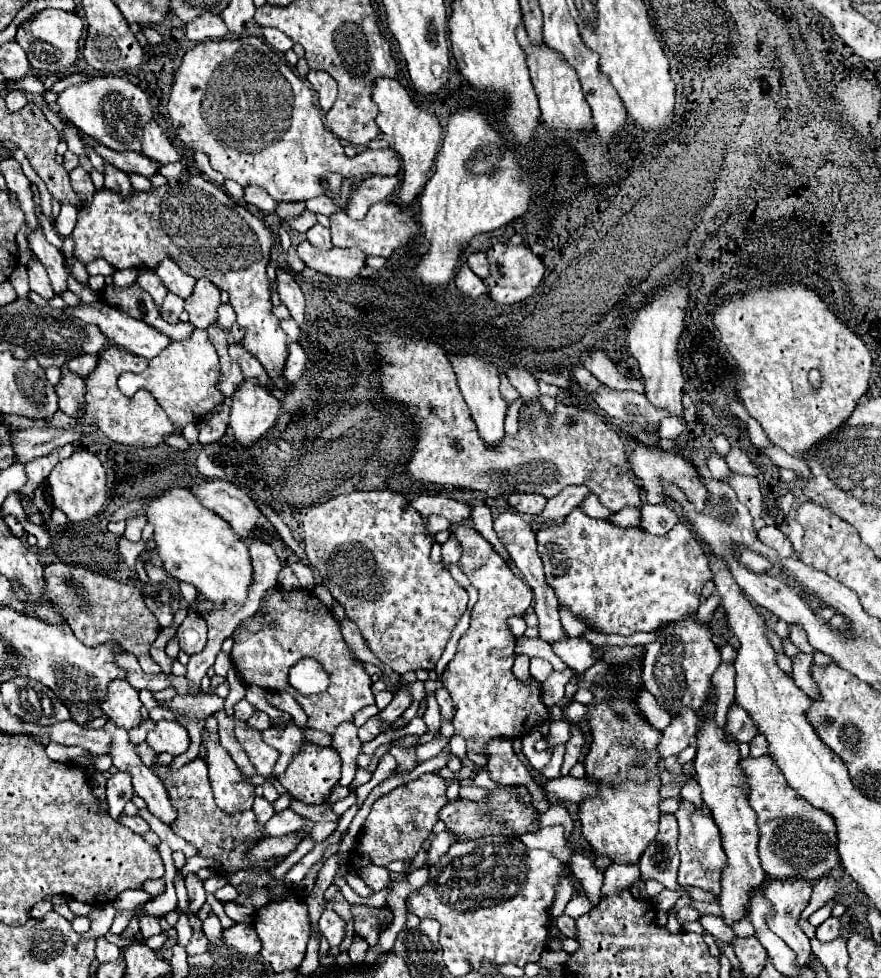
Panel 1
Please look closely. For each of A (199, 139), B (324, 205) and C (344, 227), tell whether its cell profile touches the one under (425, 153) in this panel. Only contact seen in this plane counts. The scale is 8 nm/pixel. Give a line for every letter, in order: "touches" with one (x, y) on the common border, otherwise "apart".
A: touches (398, 157)
B: apart
C: touches (400, 204)

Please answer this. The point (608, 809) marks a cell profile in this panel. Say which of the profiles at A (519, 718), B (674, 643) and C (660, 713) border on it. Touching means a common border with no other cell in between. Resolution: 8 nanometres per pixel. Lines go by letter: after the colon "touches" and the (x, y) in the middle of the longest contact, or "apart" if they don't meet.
A: apart
B: touches (642, 676)
C: touches (643, 713)

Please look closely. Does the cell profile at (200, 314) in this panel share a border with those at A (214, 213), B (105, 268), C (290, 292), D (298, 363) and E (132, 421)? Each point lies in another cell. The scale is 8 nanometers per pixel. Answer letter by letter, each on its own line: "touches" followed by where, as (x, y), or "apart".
A: touches (210, 281)
B: apart
C: apart
D: apart
E: apart

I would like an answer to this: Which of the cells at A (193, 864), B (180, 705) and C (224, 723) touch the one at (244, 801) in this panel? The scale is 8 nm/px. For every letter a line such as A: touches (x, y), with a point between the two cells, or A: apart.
A: apart
B: touches (201, 735)
C: touches (228, 753)

